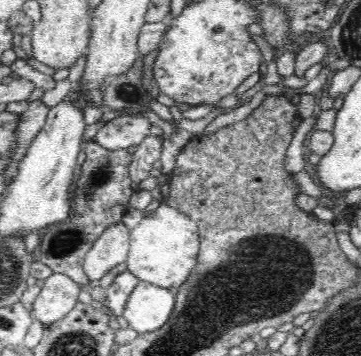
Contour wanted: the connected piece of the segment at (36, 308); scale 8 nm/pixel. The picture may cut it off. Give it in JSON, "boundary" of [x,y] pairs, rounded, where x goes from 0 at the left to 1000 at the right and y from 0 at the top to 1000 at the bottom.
{"boundary":[[[147,767],[125,787],[111,826],[89,848],[89,876],[80,876],[94,904],[125,916],[183,890],[199,862],[216,848],[222,812],[202,789],[172,770]]]}

